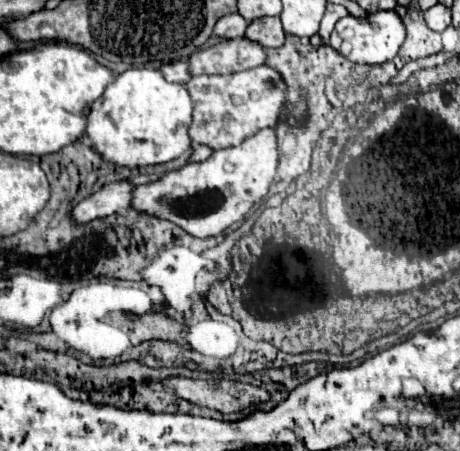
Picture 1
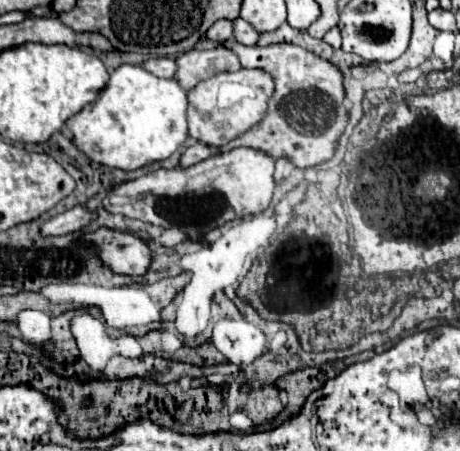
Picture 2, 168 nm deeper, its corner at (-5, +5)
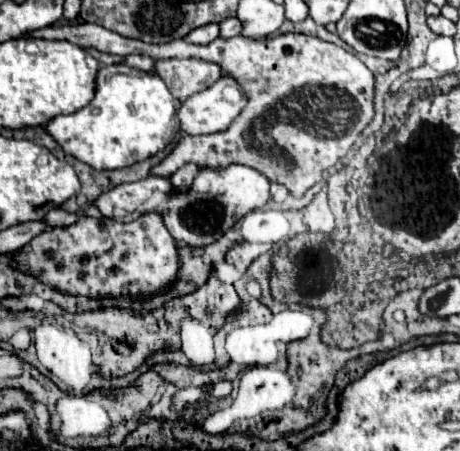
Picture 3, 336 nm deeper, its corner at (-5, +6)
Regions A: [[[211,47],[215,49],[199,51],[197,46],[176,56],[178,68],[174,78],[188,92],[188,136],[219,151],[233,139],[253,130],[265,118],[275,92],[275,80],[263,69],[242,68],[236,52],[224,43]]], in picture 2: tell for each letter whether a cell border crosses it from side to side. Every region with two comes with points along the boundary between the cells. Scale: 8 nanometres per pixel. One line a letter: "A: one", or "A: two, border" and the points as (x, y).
A: two, border (241, 68), (233, 71), (216, 72), (200, 80), (187, 91)

